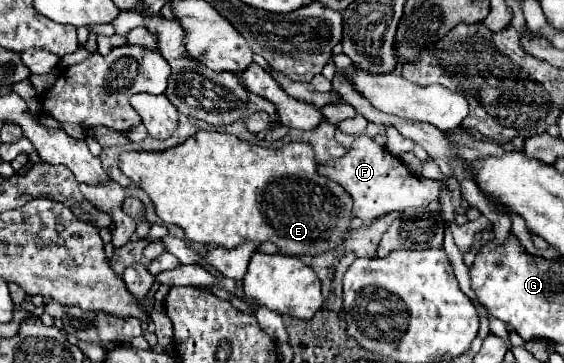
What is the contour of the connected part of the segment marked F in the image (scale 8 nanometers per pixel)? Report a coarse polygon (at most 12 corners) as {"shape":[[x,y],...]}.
{"shape":[[367,136],[319,172],[369,222],[429,206],[439,184],[413,176]]}

